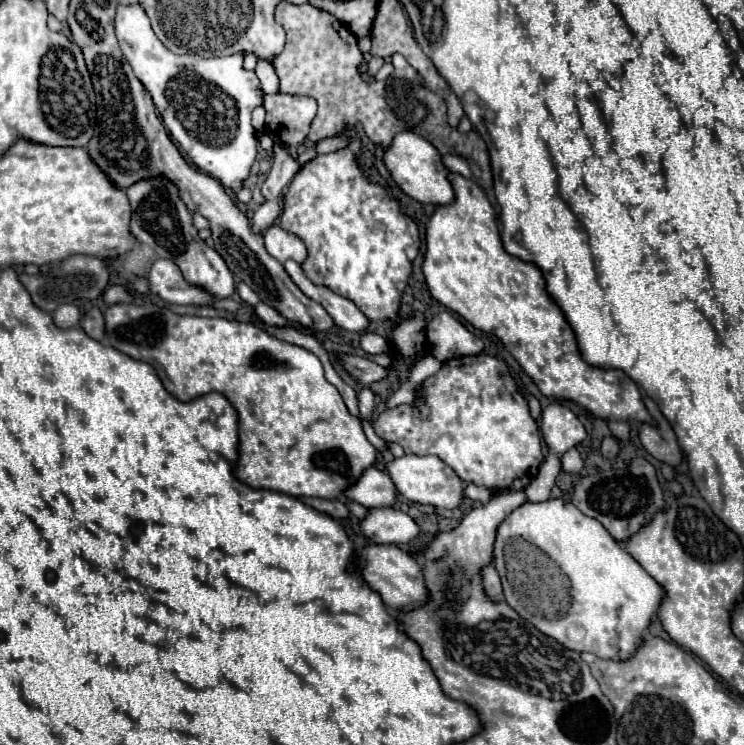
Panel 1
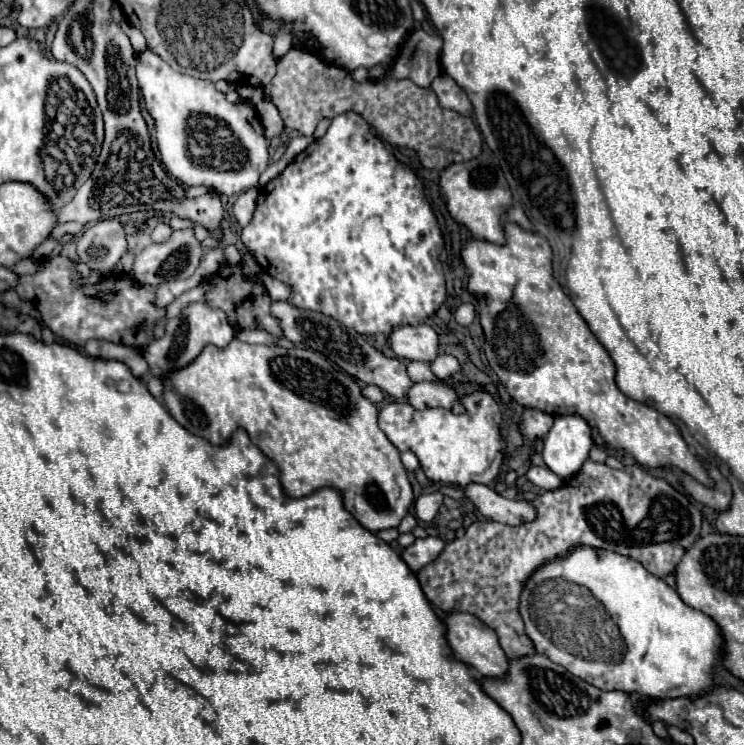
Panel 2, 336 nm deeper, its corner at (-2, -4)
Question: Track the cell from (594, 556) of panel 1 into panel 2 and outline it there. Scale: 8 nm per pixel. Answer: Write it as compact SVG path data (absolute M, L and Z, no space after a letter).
M590 546L574 548L566 558L556 558L536 570L522 592L520 614L526 624L526 634L534 642L538 654L548 656L570 674L600 690L638 692L658 700L706 696L716 686L716 664L722 660L724 650L724 638L718 624L710 616L686 606L674 588L652 576L640 562L628 556L594 550Z

